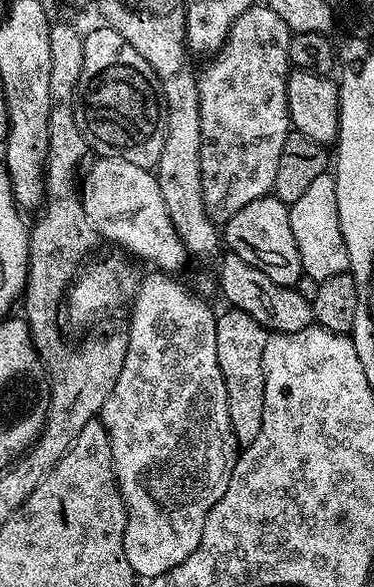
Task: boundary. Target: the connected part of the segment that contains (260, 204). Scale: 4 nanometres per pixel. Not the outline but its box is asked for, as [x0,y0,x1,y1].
[224,196,303,287]

